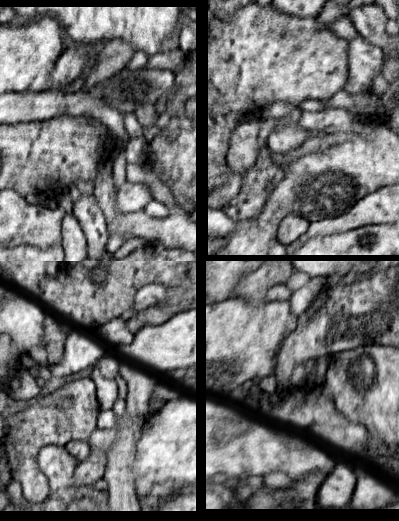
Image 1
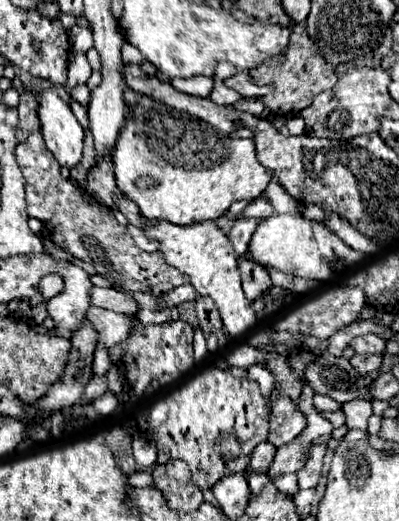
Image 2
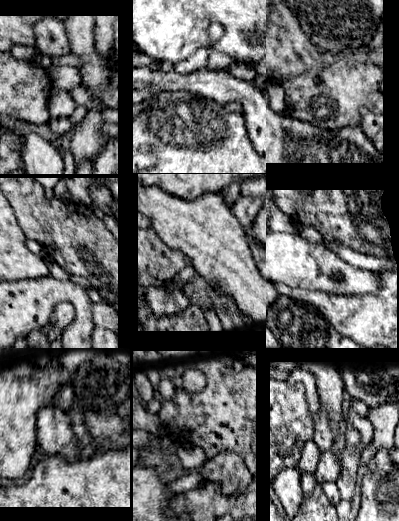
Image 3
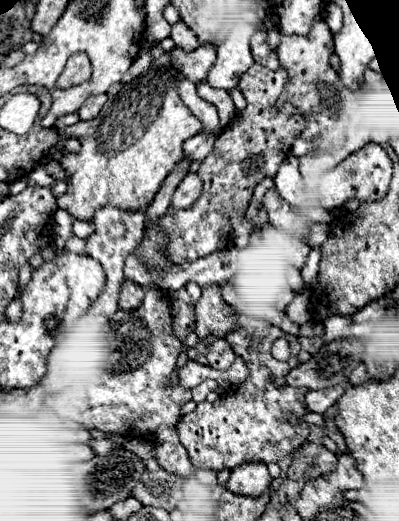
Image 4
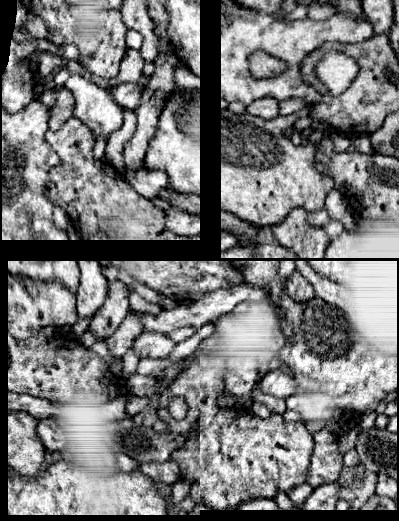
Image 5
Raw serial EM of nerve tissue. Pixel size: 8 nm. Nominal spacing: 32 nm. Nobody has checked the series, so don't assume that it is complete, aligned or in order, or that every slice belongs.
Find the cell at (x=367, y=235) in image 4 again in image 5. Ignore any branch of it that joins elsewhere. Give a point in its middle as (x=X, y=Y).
(x=56, y=370)

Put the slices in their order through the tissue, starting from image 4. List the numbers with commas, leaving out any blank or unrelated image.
4, 5, 1, 2, 3

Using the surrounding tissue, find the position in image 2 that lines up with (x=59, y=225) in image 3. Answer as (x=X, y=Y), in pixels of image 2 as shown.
(x=70, y=211)

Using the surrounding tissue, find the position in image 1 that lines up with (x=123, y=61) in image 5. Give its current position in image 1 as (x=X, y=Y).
(x=99, y=397)

